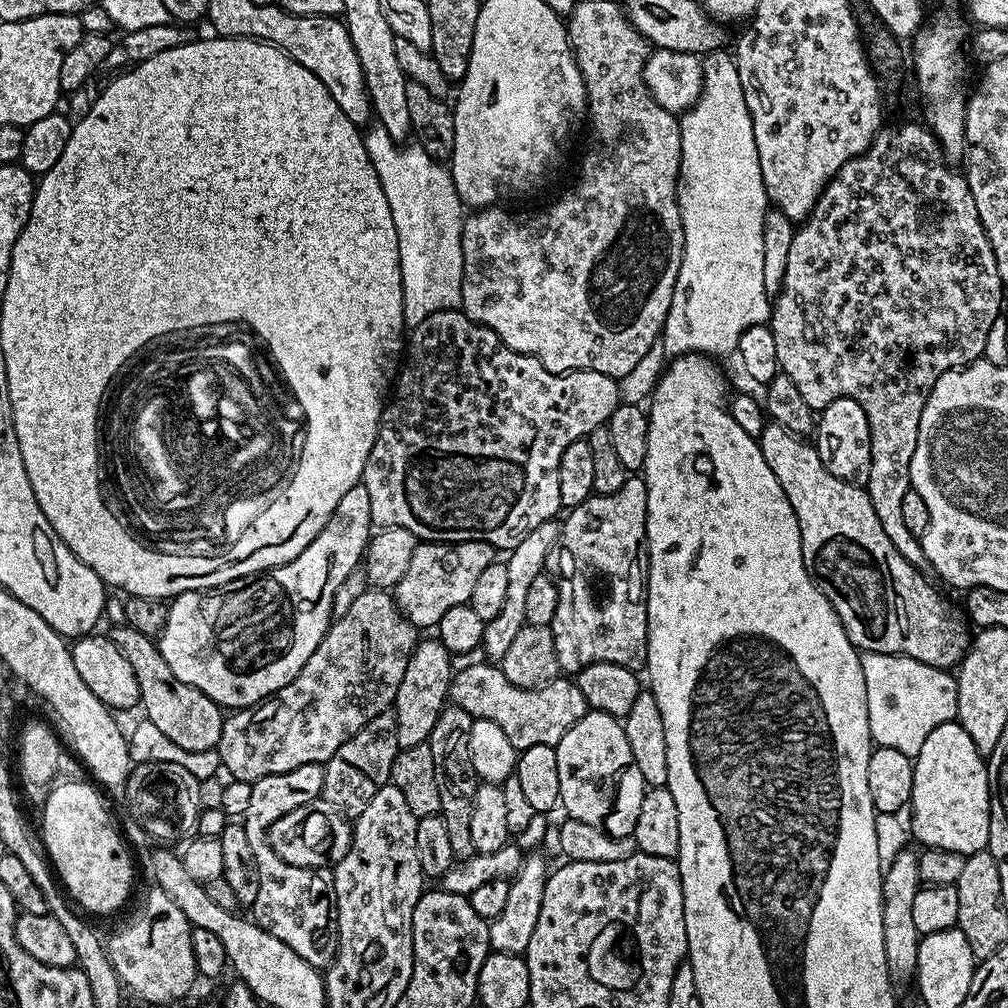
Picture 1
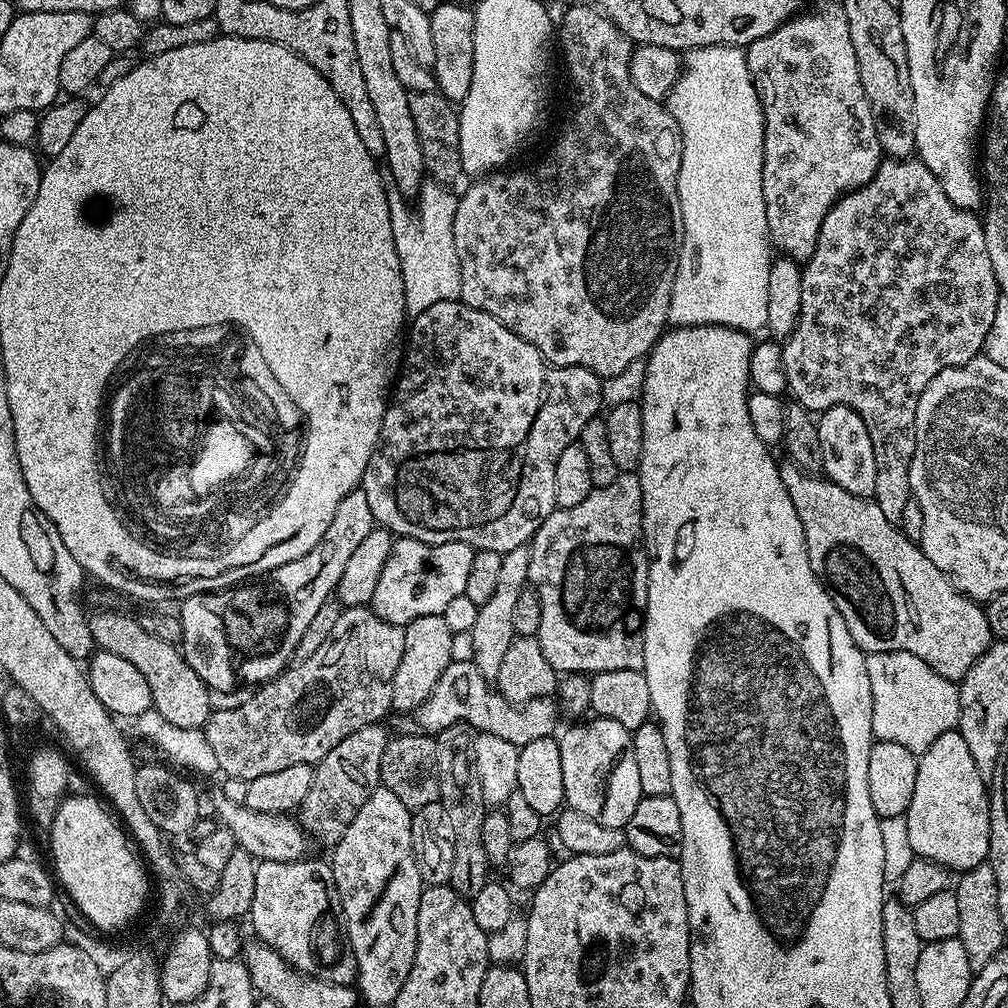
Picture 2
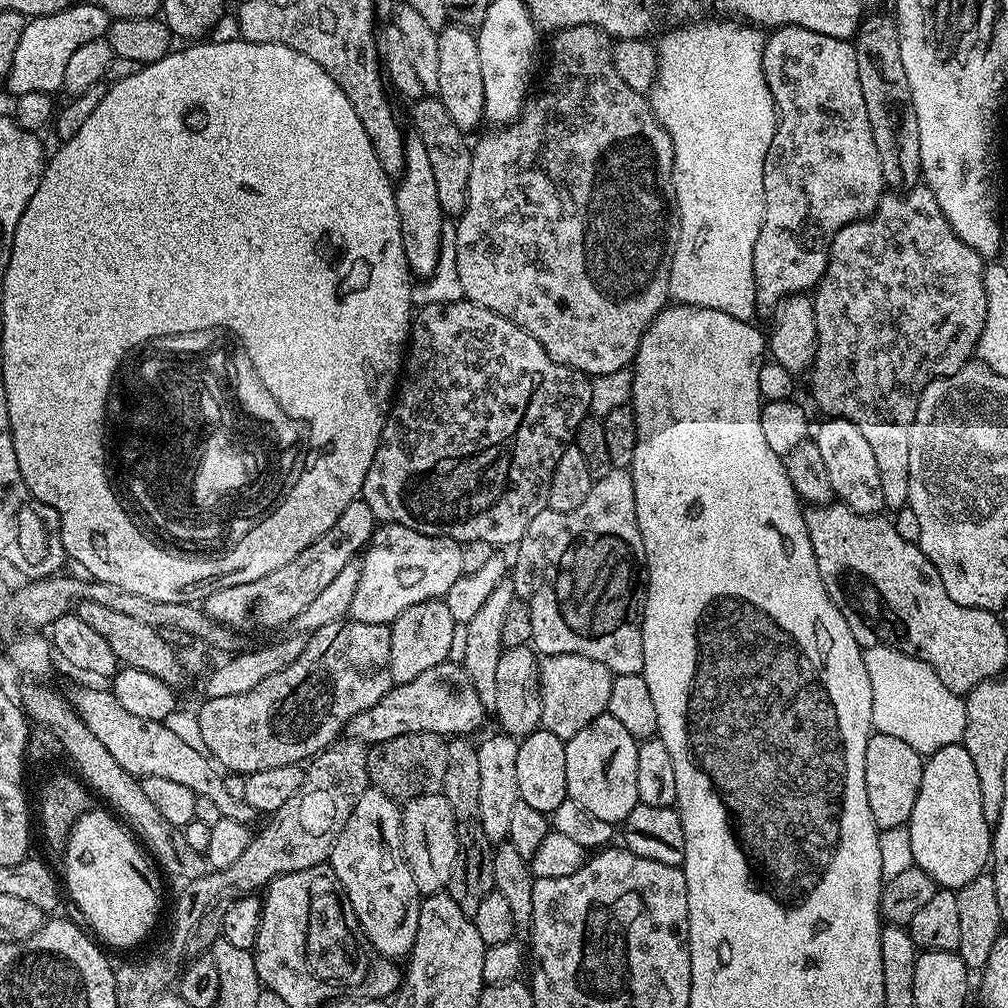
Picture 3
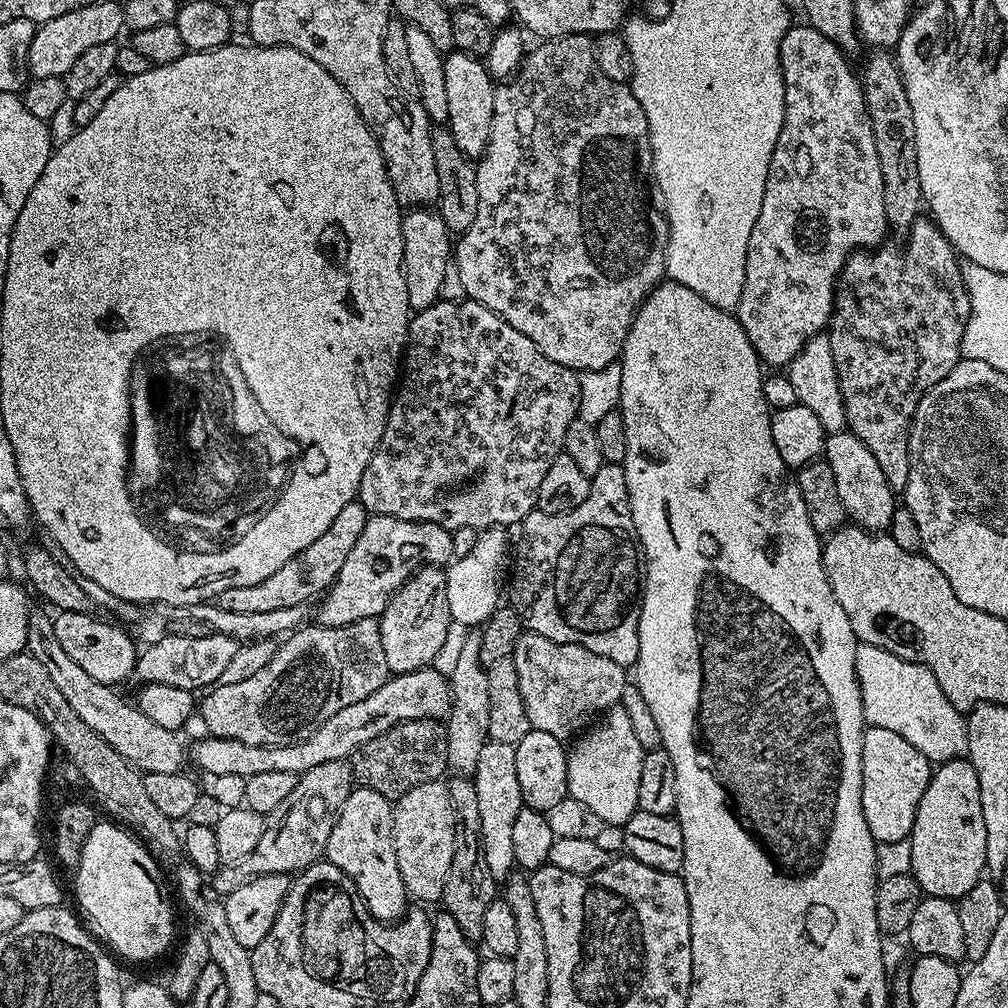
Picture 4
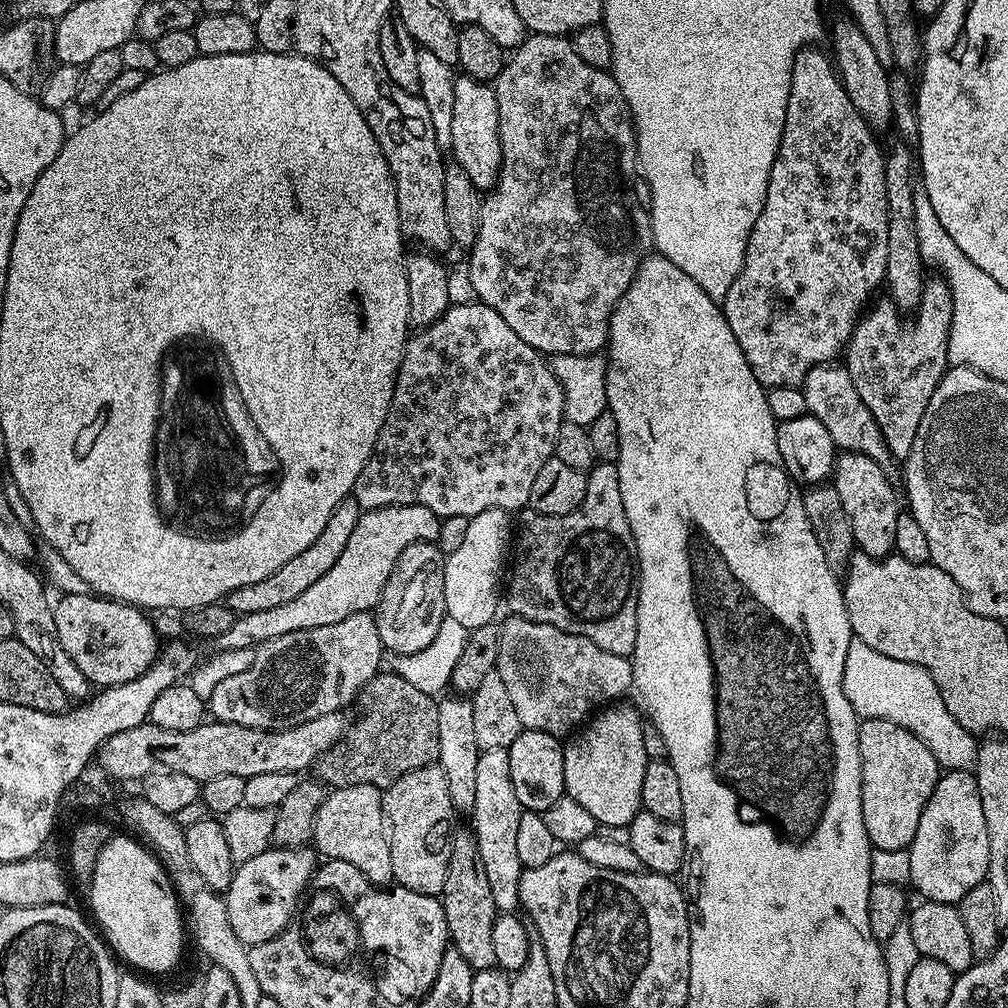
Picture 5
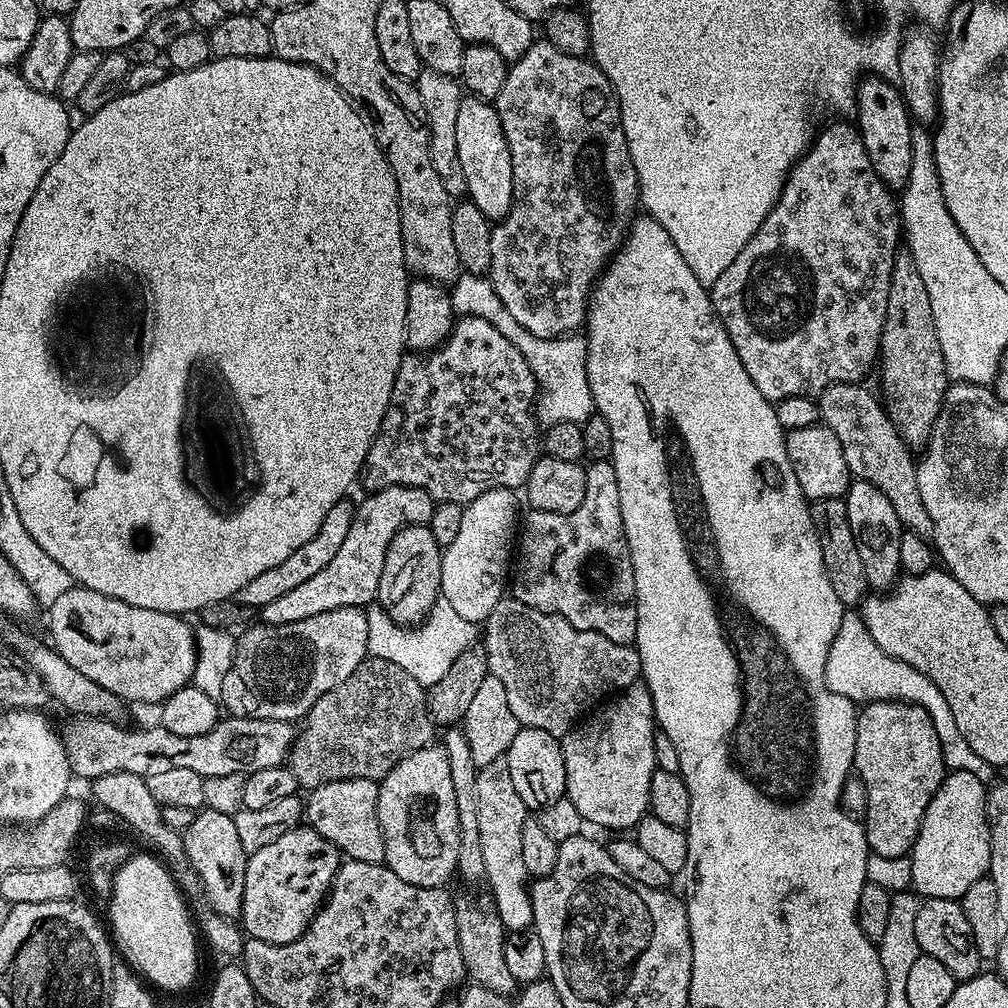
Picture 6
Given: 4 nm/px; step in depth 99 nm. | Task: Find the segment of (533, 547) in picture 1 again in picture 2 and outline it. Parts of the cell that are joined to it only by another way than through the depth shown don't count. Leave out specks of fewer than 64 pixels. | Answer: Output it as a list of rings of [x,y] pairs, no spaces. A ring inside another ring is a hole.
[[[527,546],[515,548],[502,555],[502,571],[498,577],[498,587],[494,594],[490,594],[490,599],[478,607],[478,618],[474,618],[472,627],[472,642],[474,644],[474,654],[472,663],[489,682],[494,682],[498,678],[498,669],[502,667],[502,661],[506,655],[506,650],[510,650],[510,642],[517,637],[514,630],[514,609],[518,602],[518,594],[528,584],[528,570],[530,568],[530,550]]]

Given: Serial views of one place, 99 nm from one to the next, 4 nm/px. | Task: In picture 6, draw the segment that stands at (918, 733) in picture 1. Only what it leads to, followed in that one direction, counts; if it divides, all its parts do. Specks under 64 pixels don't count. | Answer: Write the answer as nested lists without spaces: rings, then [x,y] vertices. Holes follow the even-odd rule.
[[[845,611],[842,626],[838,626],[838,634],[834,634],[834,642],[830,642],[830,654],[826,654],[826,686],[834,690],[834,694],[842,694],[857,706],[872,704],[875,700],[902,700],[906,704],[917,704],[934,722],[934,730],[938,730],[938,742],[942,746],[945,769],[953,772],[969,772],[974,778],[988,782],[993,779],[994,769],[987,764],[974,750],[970,750],[970,742],[958,734],[958,725],[954,722],[954,714],[950,714],[950,705],[942,698],[942,690],[926,678],[926,674],[918,674],[914,666],[906,666],[898,658],[886,654],[870,638],[870,630],[866,630],[863,615]]]

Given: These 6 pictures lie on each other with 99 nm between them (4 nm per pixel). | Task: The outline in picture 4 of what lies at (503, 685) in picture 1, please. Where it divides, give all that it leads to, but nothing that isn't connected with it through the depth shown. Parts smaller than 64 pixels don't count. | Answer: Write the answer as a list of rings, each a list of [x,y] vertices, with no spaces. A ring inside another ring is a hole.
[[[434,666],[419,668],[413,672],[402,672],[399,674],[389,675],[387,682],[378,686],[374,694],[362,698],[362,702],[354,702],[354,706],[346,706],[338,710],[331,718],[326,718],[310,738],[299,740],[293,744],[283,744],[282,746],[250,746],[246,742],[237,740],[219,740],[217,736],[211,734],[205,735],[205,740],[200,740],[196,745],[191,745],[190,760],[197,764],[202,771],[208,772],[209,777],[218,774],[242,774],[245,778],[254,774],[262,774],[273,770],[286,770],[297,774],[306,770],[314,770],[314,766],[322,766],[322,762],[334,762],[335,760],[348,760],[355,757],[356,752],[366,742],[386,734],[394,726],[402,722],[411,720],[438,720],[443,721],[447,717],[448,711],[452,708],[452,686],[448,683],[448,677],[437,671]]]

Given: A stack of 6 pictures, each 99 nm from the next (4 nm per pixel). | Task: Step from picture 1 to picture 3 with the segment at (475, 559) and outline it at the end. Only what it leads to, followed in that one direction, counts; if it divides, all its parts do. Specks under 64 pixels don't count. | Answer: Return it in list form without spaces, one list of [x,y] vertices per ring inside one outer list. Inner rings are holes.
[[[381,523],[362,553],[362,578],[358,578],[358,590],[354,590],[354,602],[350,602],[348,616],[358,622],[391,625],[402,610],[424,604],[427,600],[447,597],[450,586],[465,575],[462,570],[463,549],[459,540],[427,536],[401,524]]]

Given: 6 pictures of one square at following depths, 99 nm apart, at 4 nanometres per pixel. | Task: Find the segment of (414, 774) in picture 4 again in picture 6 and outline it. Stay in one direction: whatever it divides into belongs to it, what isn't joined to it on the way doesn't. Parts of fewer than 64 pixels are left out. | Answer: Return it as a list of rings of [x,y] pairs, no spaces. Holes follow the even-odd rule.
[[[371,657],[346,678],[346,682],[338,682],[334,690],[326,690],[318,702],[309,710],[297,731],[296,740],[288,751],[286,767],[292,771],[297,785],[301,789],[311,790],[326,782],[338,782],[346,778],[366,778],[377,782],[394,770],[394,766],[402,758],[406,758],[414,750],[422,750],[433,743],[438,732],[437,725],[432,723],[428,713],[428,698],[425,685],[420,684],[402,666],[394,666],[394,662]]]

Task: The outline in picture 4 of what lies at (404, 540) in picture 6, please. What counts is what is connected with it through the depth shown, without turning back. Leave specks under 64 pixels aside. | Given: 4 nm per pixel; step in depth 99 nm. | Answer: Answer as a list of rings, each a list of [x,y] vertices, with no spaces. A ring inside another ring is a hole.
[[[425,566],[405,582],[390,598],[386,610],[378,617],[382,650],[386,650],[389,673],[399,674],[427,668],[446,642],[446,630],[453,624],[450,602],[446,598],[448,573],[440,566]]]

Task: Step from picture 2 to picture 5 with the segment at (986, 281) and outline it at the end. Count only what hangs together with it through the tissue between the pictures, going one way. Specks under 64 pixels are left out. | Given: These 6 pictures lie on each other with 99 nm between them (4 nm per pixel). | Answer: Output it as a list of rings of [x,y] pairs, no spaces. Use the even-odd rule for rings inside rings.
[[[925,279],[920,306],[911,318],[905,318],[891,299],[877,299],[857,320],[848,347],[842,353],[854,390],[858,390],[866,410],[870,410],[878,430],[882,430],[888,452],[900,462],[910,454],[914,434],[918,434],[918,422],[922,422],[922,414],[926,414],[926,406],[938,382],[950,367],[948,335],[952,295],[944,279],[935,279]]]

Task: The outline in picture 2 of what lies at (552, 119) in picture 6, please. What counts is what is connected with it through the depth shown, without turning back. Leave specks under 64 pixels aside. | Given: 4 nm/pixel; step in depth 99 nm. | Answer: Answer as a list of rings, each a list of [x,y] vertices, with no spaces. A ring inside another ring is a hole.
[[[576,4],[573,8],[568,8],[564,12],[564,17],[558,20],[558,48],[564,51],[564,64],[568,67],[568,100],[572,103],[572,113],[568,116],[568,125],[560,132],[560,137],[556,140],[556,145],[552,148],[552,153],[537,166],[536,172],[508,172],[509,170],[497,170],[487,176],[481,176],[473,179],[472,184],[463,193],[459,193],[456,201],[456,213],[454,214],[454,250],[458,250],[458,262],[460,263],[460,273],[462,274],[462,286],[460,287],[460,299],[464,303],[474,306],[478,310],[488,312],[494,318],[498,318],[498,322],[502,322],[502,326],[506,326],[510,330],[514,330],[514,334],[518,334],[518,338],[522,338],[526,342],[530,342],[530,346],[534,346],[544,356],[549,364],[555,364],[558,368],[585,368],[594,373],[595,376],[605,377],[619,374],[621,370],[626,370],[628,366],[635,360],[644,360],[648,353],[651,352],[653,346],[660,341],[660,337],[664,335],[669,327],[668,311],[670,310],[670,294],[674,286],[674,278],[676,277],[676,264],[680,260],[680,247],[684,241],[684,227],[682,226],[682,206],[678,198],[678,174],[682,166],[682,150],[684,143],[682,142],[682,134],[678,122],[668,111],[667,107],[659,100],[651,100],[646,98],[646,94],[642,94],[638,90],[638,86],[634,86],[634,78],[630,78],[630,70],[628,63],[632,57],[632,49],[634,45],[628,39],[626,34],[622,34],[622,30],[618,30],[618,26],[614,26],[614,22],[610,22],[610,18],[606,18],[599,7],[588,4]]]

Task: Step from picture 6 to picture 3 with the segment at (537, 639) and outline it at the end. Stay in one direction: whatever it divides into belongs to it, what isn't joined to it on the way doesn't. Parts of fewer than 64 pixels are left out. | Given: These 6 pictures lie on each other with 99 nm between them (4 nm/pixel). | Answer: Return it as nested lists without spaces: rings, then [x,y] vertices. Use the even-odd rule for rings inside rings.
[[[558,654],[543,657],[539,665],[542,698],[540,722],[543,731],[567,742],[574,738],[574,734],[578,734],[578,730],[594,722],[594,718],[607,713],[614,673],[602,666],[602,662],[594,662],[594,658],[586,658],[582,654]]]

